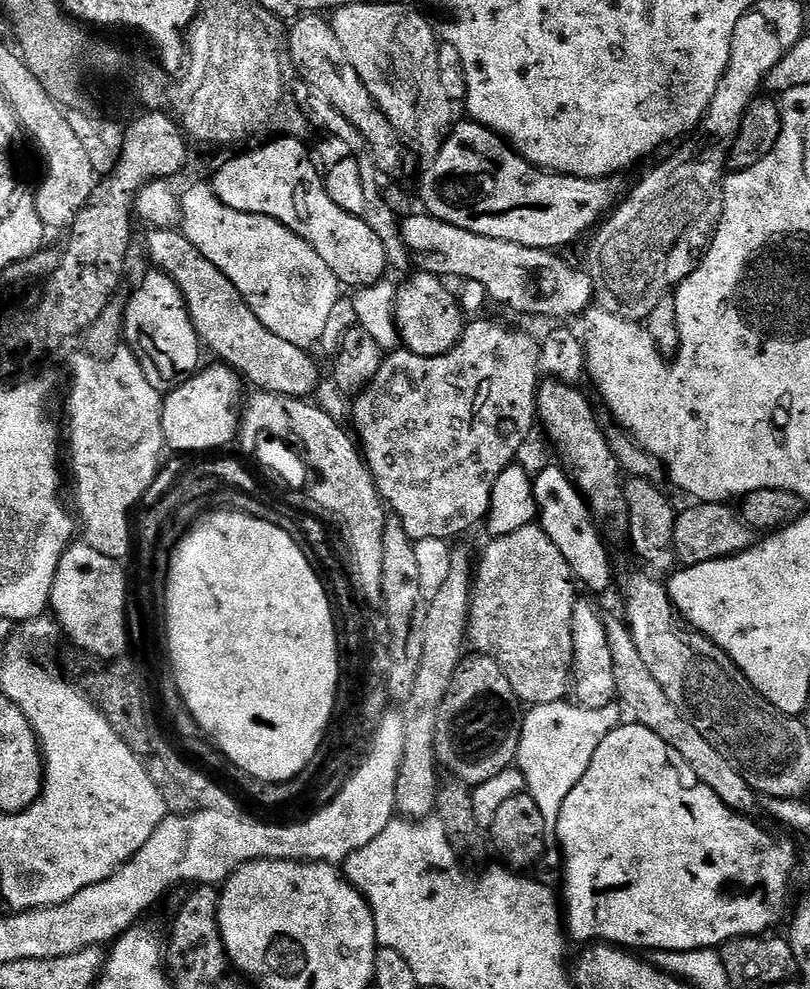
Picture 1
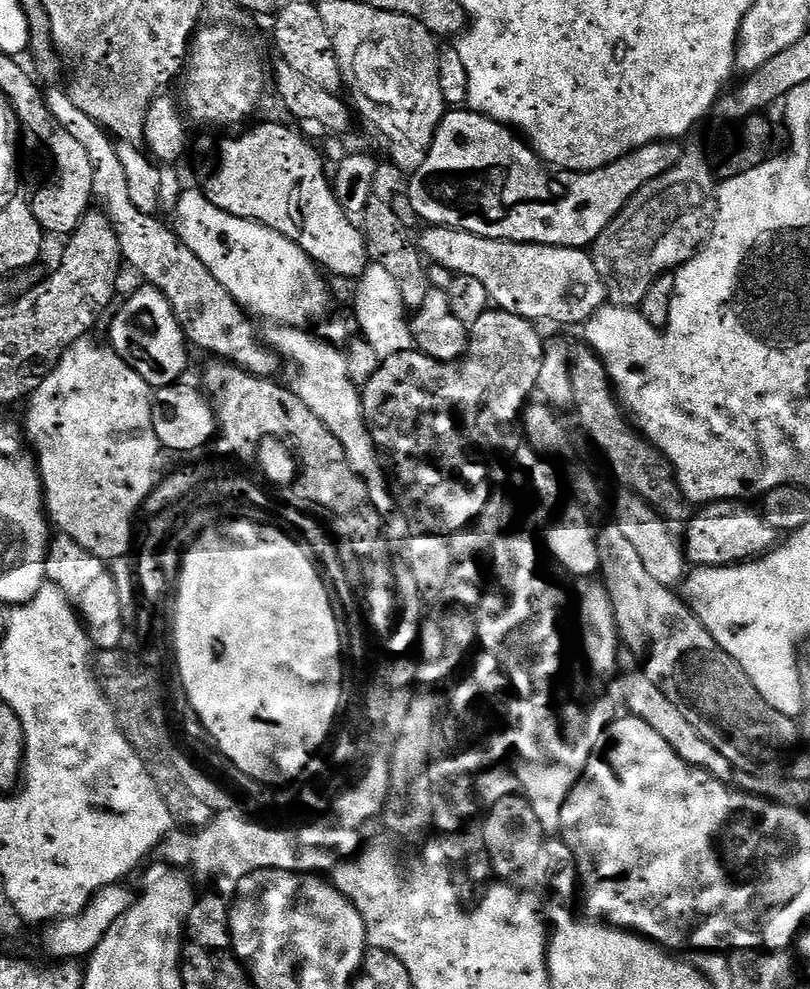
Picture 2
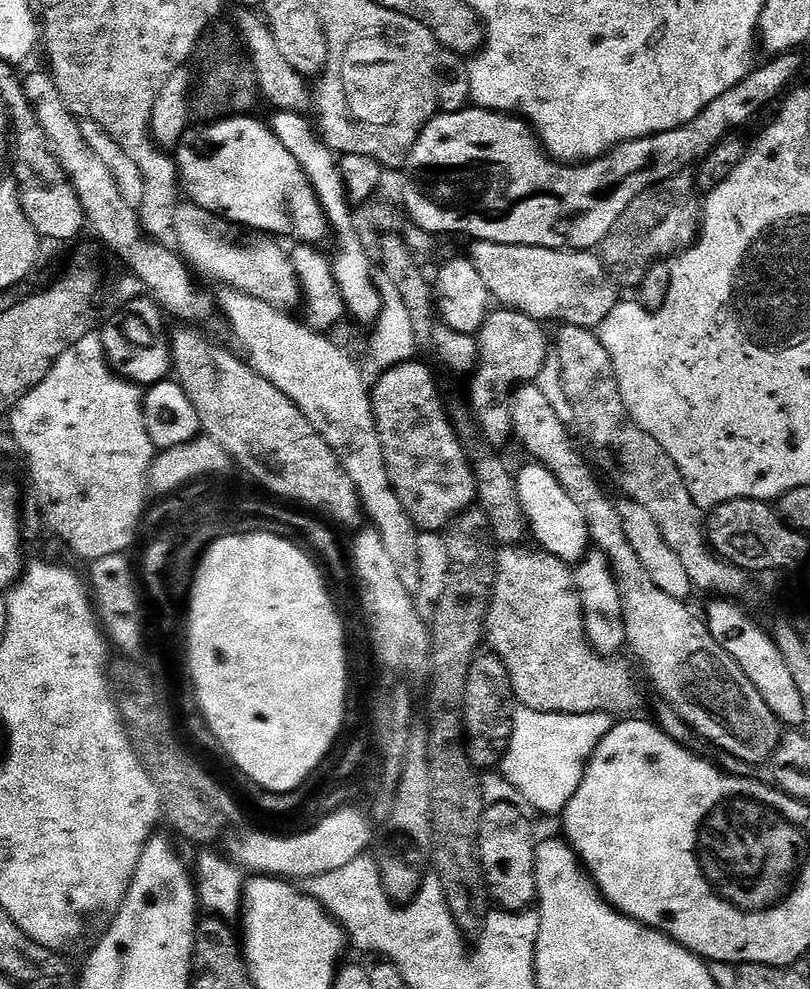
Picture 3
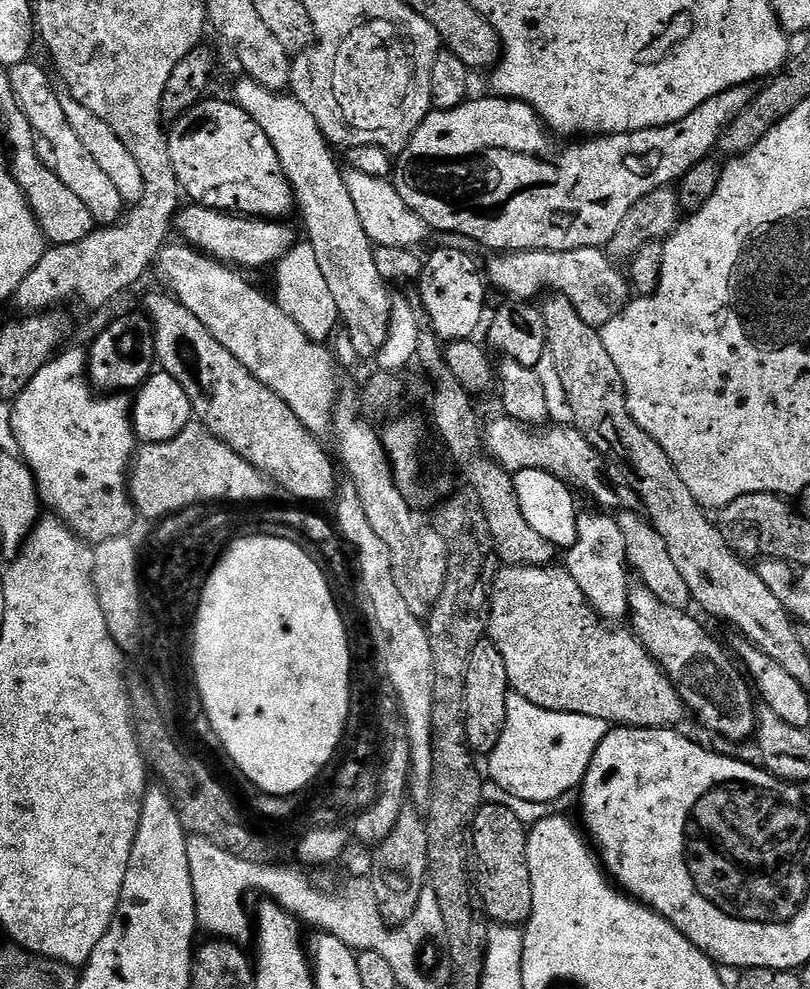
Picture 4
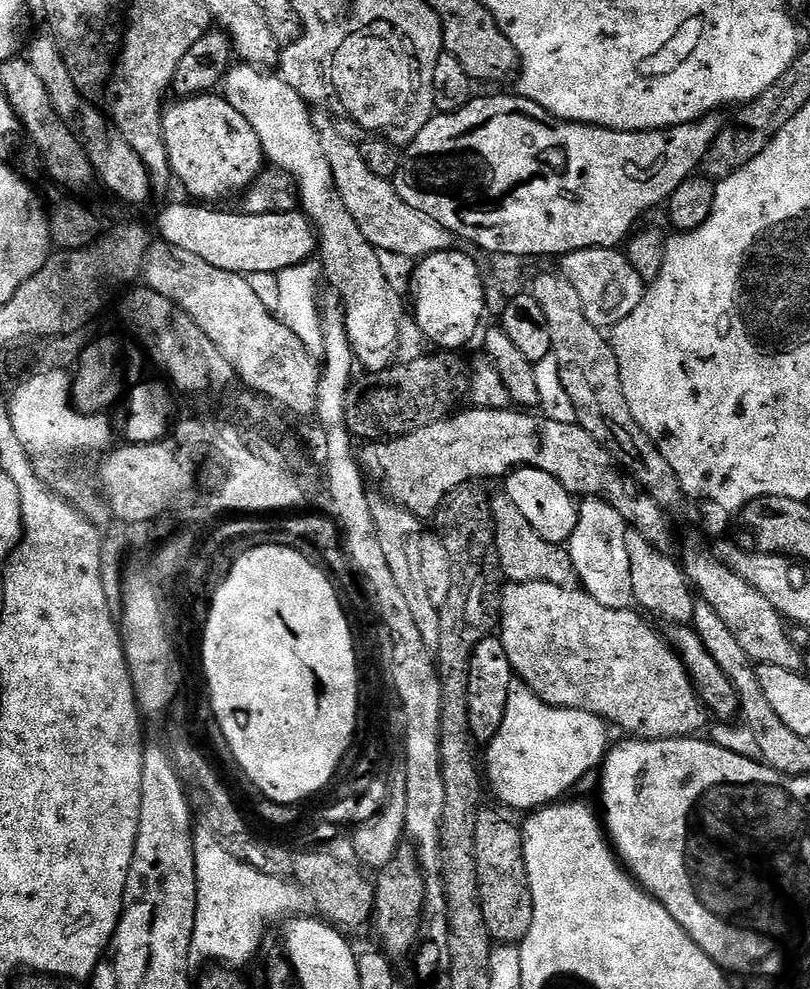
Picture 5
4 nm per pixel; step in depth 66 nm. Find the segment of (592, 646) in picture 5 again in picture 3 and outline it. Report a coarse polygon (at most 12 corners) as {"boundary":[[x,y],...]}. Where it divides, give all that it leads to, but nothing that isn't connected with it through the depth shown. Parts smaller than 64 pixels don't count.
{"boundary":[[495,553],[486,644],[550,714],[644,704],[633,665],[584,629],[573,569]]}

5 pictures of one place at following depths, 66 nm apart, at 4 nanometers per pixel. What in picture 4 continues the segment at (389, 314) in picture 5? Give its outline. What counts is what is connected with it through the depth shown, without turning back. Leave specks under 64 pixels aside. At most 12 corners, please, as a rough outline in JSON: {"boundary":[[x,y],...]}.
{"boundary":[[291,94],[234,100],[292,184],[353,350],[386,342],[394,296],[342,168]]}

